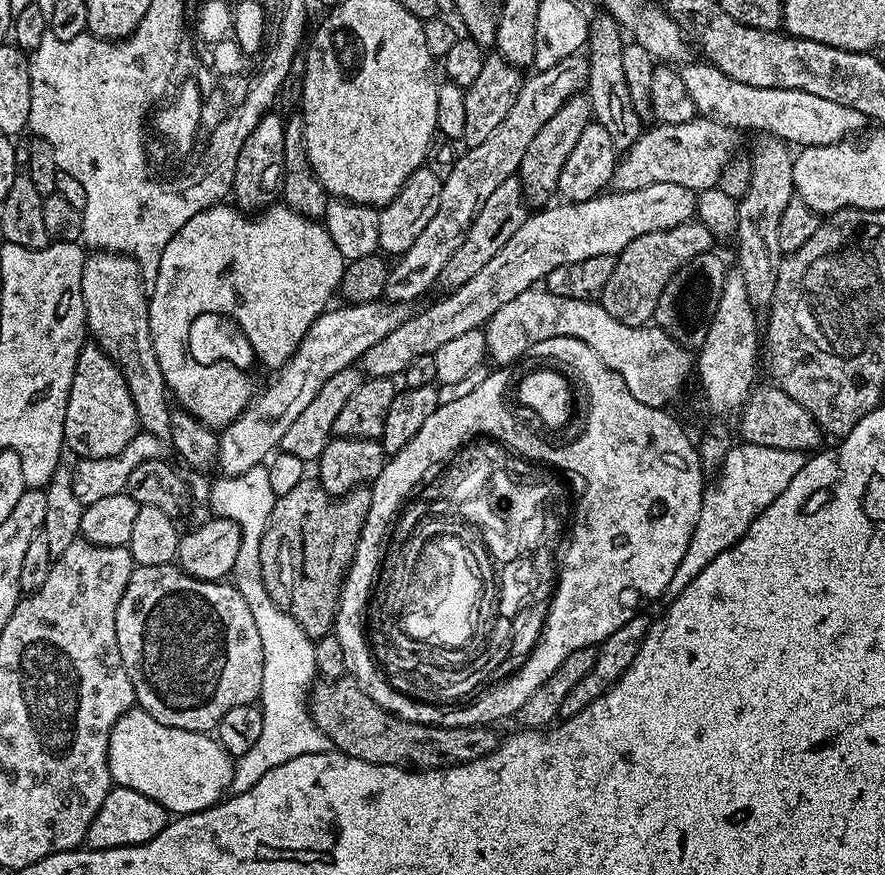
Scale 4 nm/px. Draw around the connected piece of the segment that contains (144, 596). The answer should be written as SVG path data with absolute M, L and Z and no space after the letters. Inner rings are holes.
M175 563L133 567L130 582L126 582L126 594L122 594L122 602L118 602L116 637L124 669L130 674L130 682L134 686L136 704L144 708L146 714L150 714L150 718L158 718L158 722L162 722L162 726L174 726L178 730L190 730L191 732L211 733L222 722L222 717L229 710L234 710L234 706L246 706L259 701L262 690L262 666L264 665L262 638L258 635L258 625L254 623L254 614L250 614L250 606L246 606L246 598L242 598L242 594L231 582L199 580L186 574Z

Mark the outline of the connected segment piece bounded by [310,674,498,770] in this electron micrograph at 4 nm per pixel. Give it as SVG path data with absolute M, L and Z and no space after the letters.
M348 674L337 680L324 680L320 682L322 684L317 683L310 694L310 711L315 724L330 738L337 752L362 758L371 764L427 770L453 768L482 758L496 749L498 735L495 727L441 727L406 722L378 706L371 693L355 680L355 677Z

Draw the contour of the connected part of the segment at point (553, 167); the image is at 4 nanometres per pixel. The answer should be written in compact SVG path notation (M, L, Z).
M575 94L569 97L564 105L559 106L538 134L531 139L530 146L527 147L526 154L522 157L518 175L525 201L533 209L543 209L551 201L548 199L557 195L558 174L562 172L566 158L570 158L570 150L574 150L574 145L578 143L582 130L586 130L586 126L593 123L593 120L592 107L587 95Z

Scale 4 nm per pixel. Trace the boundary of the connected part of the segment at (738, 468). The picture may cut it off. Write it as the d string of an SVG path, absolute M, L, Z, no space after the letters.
M737 443L729 447L726 458L720 463L716 485L709 487L704 493L702 510L698 514L698 522L694 526L694 534L690 538L690 546L686 546L686 554L682 554L682 562L678 562L678 570L674 570L674 578L670 578L670 586L666 586L664 596L669 601L678 598L718 554L728 551L746 534L748 527L790 486L790 478L802 470L806 459L805 453L794 450L774 450L770 446Z

